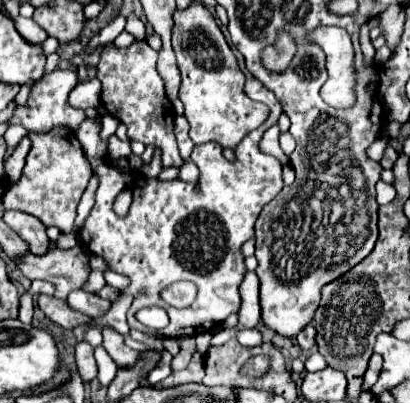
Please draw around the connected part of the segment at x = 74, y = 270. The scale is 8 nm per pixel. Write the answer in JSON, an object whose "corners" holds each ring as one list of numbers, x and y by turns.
{"corners":[[82,245,72,249,54,249,46,255,28,253,18,269,28,279,44,279,56,285,56,297,66,299,70,291,80,289,90,275,90,251]]}

